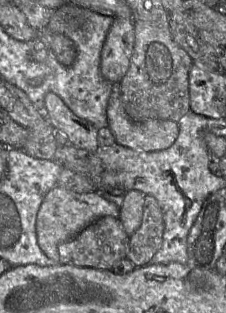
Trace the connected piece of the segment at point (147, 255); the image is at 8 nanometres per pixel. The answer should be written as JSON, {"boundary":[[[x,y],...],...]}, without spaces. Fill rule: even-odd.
{"boundary":[[[146,195],[142,223],[138,230],[129,236],[126,258],[136,268],[147,266],[162,246],[165,223],[158,201]]]}

